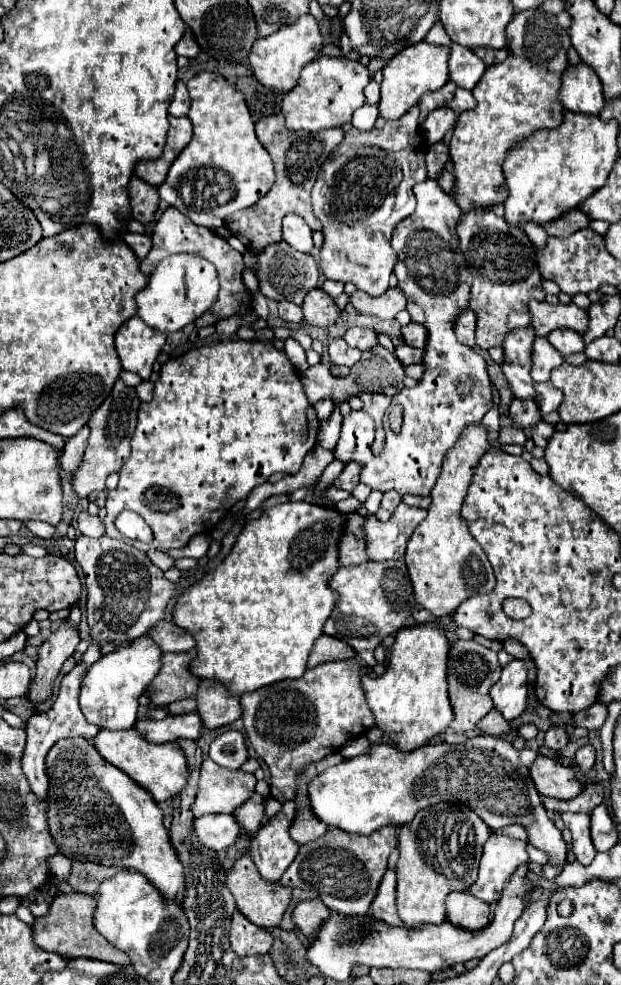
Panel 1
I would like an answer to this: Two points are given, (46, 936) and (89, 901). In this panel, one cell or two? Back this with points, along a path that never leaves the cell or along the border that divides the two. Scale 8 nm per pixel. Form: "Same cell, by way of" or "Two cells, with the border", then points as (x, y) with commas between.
Same cell, by way of (70, 931)

